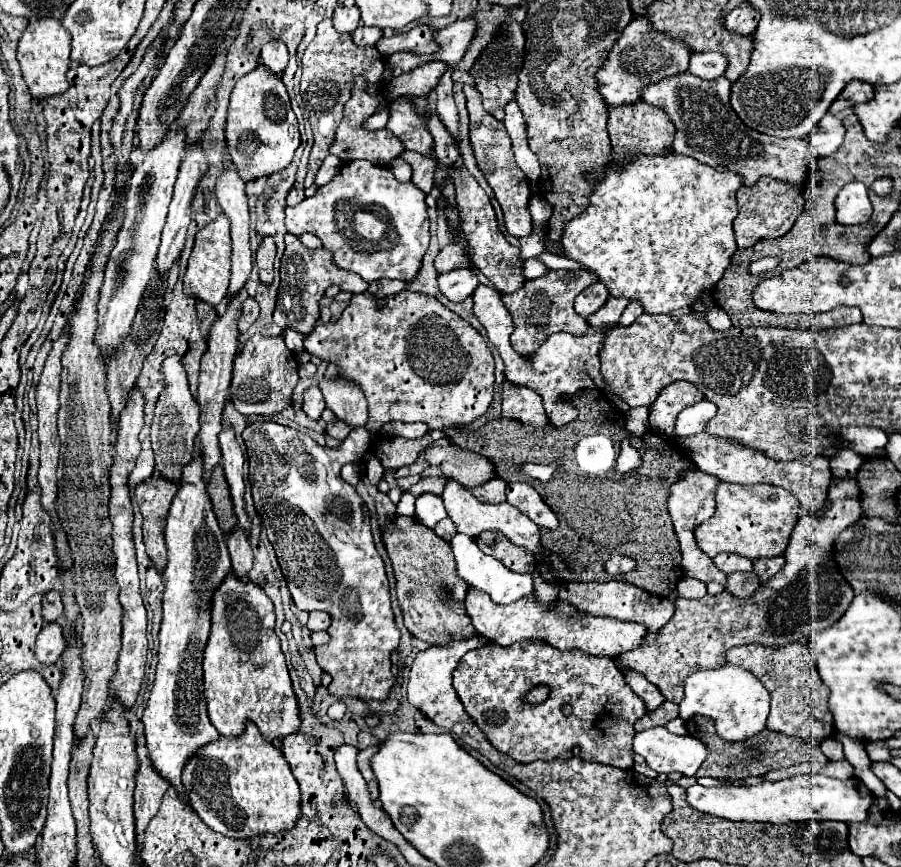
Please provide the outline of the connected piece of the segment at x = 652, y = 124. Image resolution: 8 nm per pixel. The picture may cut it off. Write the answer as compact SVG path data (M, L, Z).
M638 101L638 103L628 103L628 105L614 105L608 111L610 111L608 133L610 133L610 141L612 141L612 151L616 153L616 157L612 159L612 165L618 167L636 153L638 155L672 153L672 141L676 135L676 127L660 107L648 105L646 101Z

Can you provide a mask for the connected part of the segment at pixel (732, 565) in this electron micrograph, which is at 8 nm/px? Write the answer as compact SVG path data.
M722 553L714 557L714 563L724 571L724 573L732 573L732 571L752 571L752 561L746 557L736 557L730 553Z

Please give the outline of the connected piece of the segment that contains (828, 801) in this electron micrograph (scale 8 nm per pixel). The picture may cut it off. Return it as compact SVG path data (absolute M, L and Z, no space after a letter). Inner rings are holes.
M847 760L827 761L824 765L808 761L804 765L770 771L762 775L766 781L754 787L692 785L686 789L686 803L700 813L710 813L714 817L728 819L728 821L748 821L748 823L762 821L762 823L776 823L776 825L784 825L790 821L844 821L844 823L864 821L868 819L868 807L872 803L872 795L870 793L862 795L856 789L856 779L848 779L853 775L854 768ZM804 773L822 775L804 775ZM776 779L782 779L782 781L776 781ZM840 779L846 779L846 781L840 781Z

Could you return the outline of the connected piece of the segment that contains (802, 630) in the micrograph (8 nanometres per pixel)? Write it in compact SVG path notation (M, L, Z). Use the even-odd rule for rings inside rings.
M858 481L831 483L822 517L800 517L784 553L786 563L770 581L760 585L748 599L732 599L726 591L720 595L704 595L702 599L682 599L672 591L676 601L674 617L656 633L648 631L640 647L616 657L616 667L642 673L668 701L680 703L684 699L684 677L700 669L722 667L730 647L750 643L780 647L794 641L808 641L808 633L814 631L814 621L816 631L826 629L842 617L854 597L844 577L834 573L832 541L858 517L862 517ZM812 539L820 539L820 547Z

